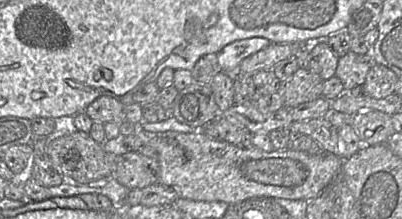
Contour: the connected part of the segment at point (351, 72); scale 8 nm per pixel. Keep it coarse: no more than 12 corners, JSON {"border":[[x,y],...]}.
{"border":[[370,55],[339,57],[335,76],[345,91],[363,85]]}

